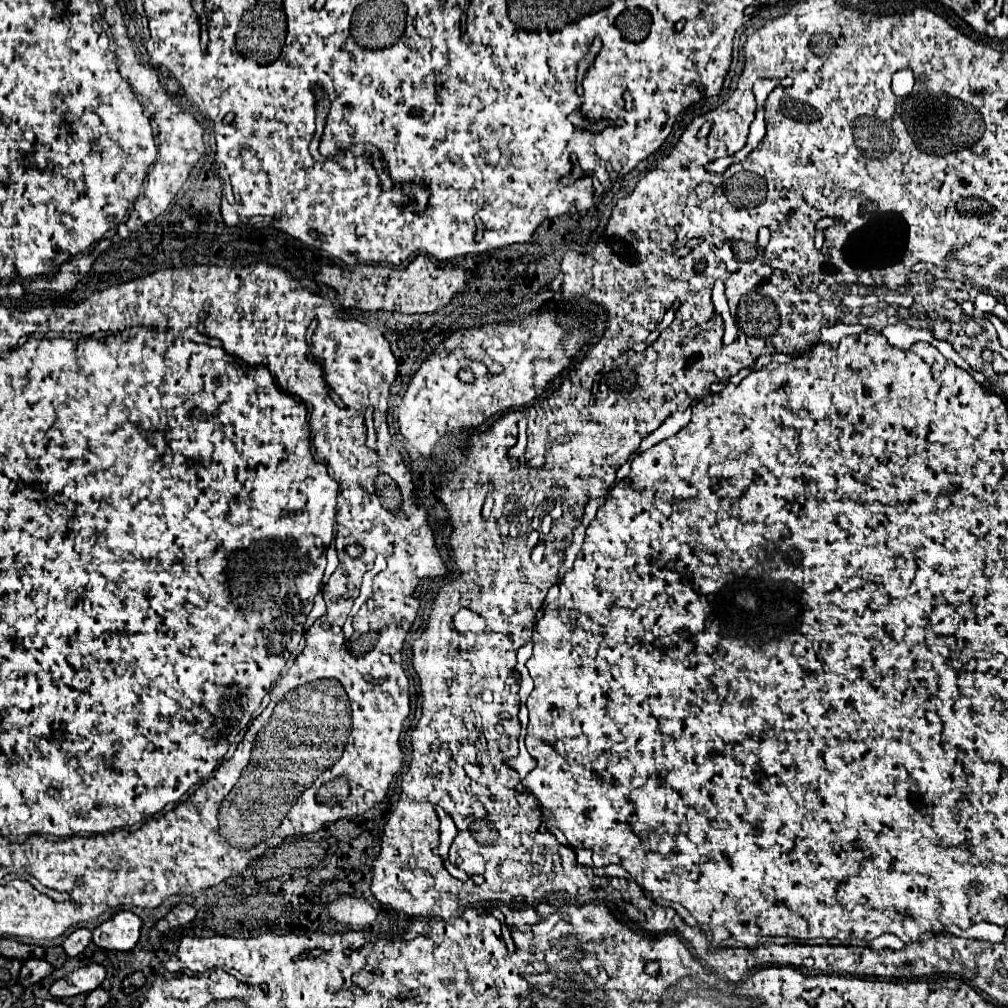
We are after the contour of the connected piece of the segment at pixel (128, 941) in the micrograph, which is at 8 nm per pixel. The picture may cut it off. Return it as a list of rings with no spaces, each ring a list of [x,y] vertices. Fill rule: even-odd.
[[[118,911],[94,929],[92,941],[110,951],[130,951],[140,937],[142,921],[130,911]]]

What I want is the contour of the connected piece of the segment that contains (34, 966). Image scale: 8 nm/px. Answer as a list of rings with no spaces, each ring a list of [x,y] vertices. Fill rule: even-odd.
[[[36,957],[26,959],[26,961],[22,963],[18,983],[20,983],[22,987],[36,985],[40,979],[48,977],[52,971],[54,971],[54,967],[52,967],[48,961],[44,961],[44,959],[36,959]]]

